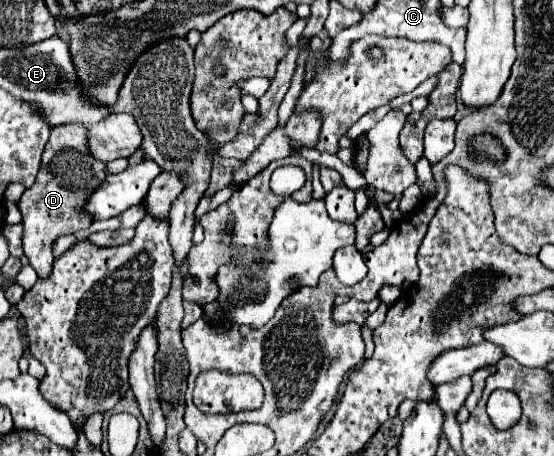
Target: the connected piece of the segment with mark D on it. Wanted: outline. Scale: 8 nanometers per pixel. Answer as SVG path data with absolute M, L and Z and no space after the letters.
M77 122L53 126L43 152L39 176L35 184L27 188L17 202L23 216L23 250L39 278L47 278L47 274L51 274L51 266L55 262L53 242L59 236L83 230L93 222L93 218L85 214L81 206L103 180L105 164L89 154L87 128L79 126Z

